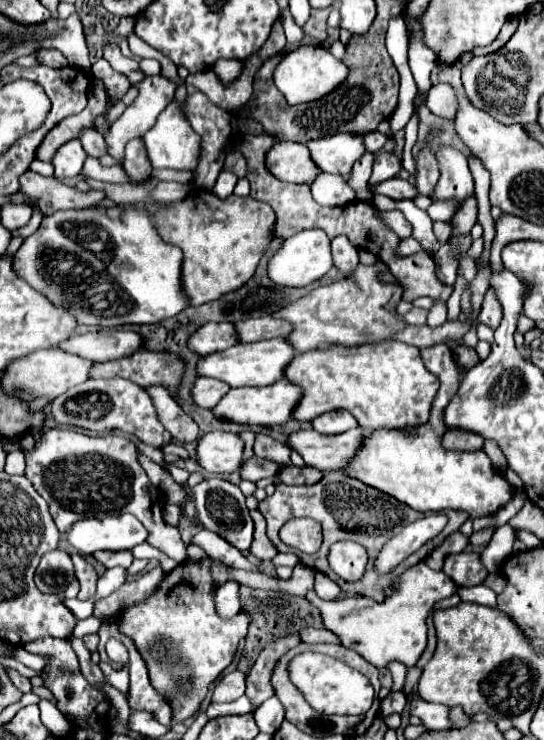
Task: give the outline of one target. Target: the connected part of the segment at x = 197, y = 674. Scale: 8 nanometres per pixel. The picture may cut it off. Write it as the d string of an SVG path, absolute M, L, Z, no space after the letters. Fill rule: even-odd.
M211 559L177 565L145 603L125 607L121 613L121 631L129 635L141 651L151 685L169 699L175 713L173 723L181 723L199 711L209 683L231 663L249 627L249 617L243 613L227 621L217 615L213 605L215 581L209 567Z

